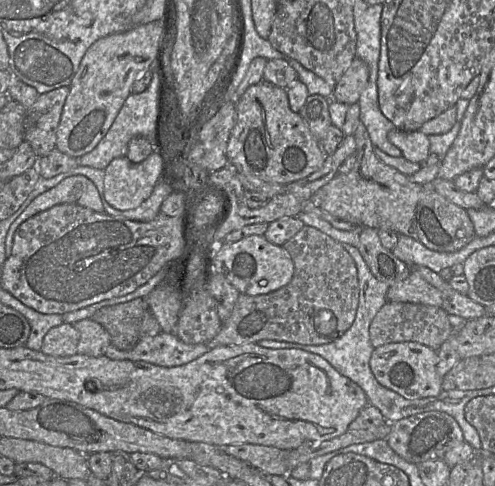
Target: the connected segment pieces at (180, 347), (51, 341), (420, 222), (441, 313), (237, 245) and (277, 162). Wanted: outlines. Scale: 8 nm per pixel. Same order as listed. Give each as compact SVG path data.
M160 332L155 336L142 336L132 350L119 350L110 344L105 356L112 360L145 361L161 367L176 367L185 365L209 351L206 344L186 344L181 341L176 334Z
M62 323L51 328L45 335L41 352L53 357L69 357L77 354L79 332L72 324Z
M359 124L353 135L356 140L356 163L348 173L336 174L312 195L311 201L317 207L336 218L349 221L357 226L371 227L377 230L389 229L398 234L407 235L428 249L438 252L458 251L476 237L474 225L466 209L440 195L431 183L412 182L407 175L386 165L378 158L364 124Z
M387 302L370 324L370 342L374 348L389 343L418 342L437 351L453 332L448 315L441 307L408 302Z
M251 235L228 244L218 243L213 259L214 272L223 275L240 294L258 296L288 285L294 274L294 264L288 253L270 243L264 236Z
M262 81L251 85L236 102L236 122L226 156L236 172L287 185L320 169L327 155L299 113L290 109L286 88Z

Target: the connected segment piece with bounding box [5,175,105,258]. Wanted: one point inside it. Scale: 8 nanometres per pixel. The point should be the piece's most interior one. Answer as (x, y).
(78, 189)

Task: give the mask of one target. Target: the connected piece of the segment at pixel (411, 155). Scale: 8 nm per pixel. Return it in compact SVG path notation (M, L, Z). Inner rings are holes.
M394 129L389 132L388 140L401 150L404 158L413 163L422 163L430 155L430 140L420 130L406 132Z

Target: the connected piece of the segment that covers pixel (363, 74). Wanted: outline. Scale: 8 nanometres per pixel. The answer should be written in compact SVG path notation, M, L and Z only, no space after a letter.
M355 58L334 87L331 100L351 105L358 103L369 81L369 67L360 58Z

